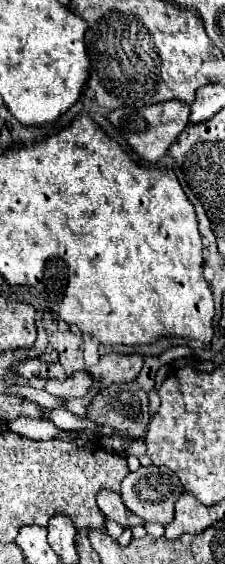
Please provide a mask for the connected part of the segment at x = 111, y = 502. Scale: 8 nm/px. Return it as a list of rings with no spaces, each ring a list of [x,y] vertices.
[[[100,490],[100,494],[96,496],[98,500],[98,506],[100,510],[104,512],[104,516],[116,520],[118,524],[122,524],[124,528],[132,528],[132,526],[138,526],[138,524],[144,524],[142,518],[134,516],[122,502],[120,494],[112,492],[112,490]]]

